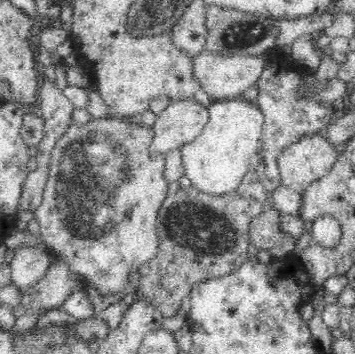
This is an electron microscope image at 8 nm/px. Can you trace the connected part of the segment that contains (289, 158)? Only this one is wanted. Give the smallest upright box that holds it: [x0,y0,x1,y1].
[278,131,339,194]

